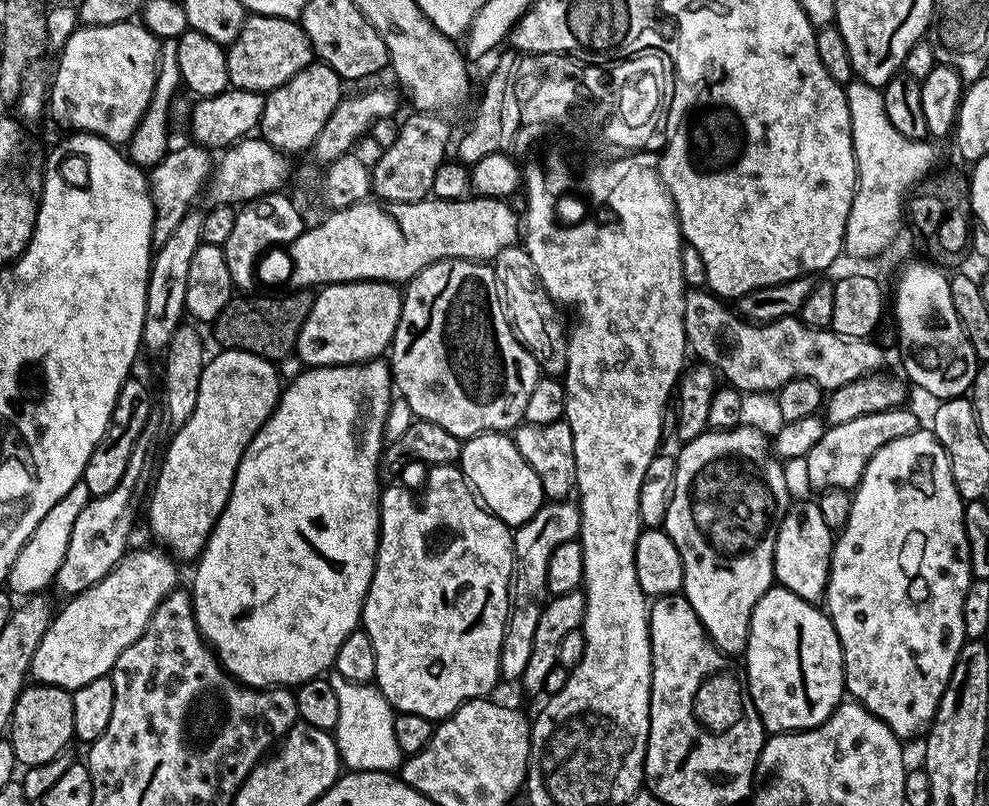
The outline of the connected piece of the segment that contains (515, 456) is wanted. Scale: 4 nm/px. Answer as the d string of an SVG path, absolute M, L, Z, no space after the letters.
M479 432L476 436L467 437L460 445L458 467L480 503L513 530L530 522L546 502L538 474L534 474L534 470L530 470L530 462L518 454L518 446L511 435Z

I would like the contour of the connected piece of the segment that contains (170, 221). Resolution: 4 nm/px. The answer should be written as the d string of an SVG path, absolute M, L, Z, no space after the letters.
M187 142L181 148L173 147L164 155L150 172L152 205L154 206L154 226L152 227L152 247L158 249L170 234L174 233L182 218L194 208L196 199L209 185L214 169L214 156L207 148L195 142Z

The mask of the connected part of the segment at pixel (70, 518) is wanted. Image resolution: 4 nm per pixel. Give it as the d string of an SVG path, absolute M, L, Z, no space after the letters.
M83 482L76 484L38 522L34 534L22 546L18 558L14 558L14 566L10 566L6 588L9 593L20 598L27 598L33 594L40 594L45 591L44 587L51 585L56 578L58 566L62 566L62 558L66 558L66 546L70 546L70 530L74 530L74 521L78 519L78 514L89 502L89 494Z

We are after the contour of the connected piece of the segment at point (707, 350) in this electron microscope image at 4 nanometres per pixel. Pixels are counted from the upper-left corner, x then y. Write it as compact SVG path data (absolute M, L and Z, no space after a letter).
M692 290L684 297L684 329L688 335L688 347L697 352L703 363L711 364L729 385L742 393L775 393L794 378L817 380L825 390L841 388L846 382L854 382L860 376L876 374L884 364L884 352L875 344L875 339L848 338L828 328L810 328L796 316L772 320L769 324L753 324L743 316L727 308L721 297L708 290Z

